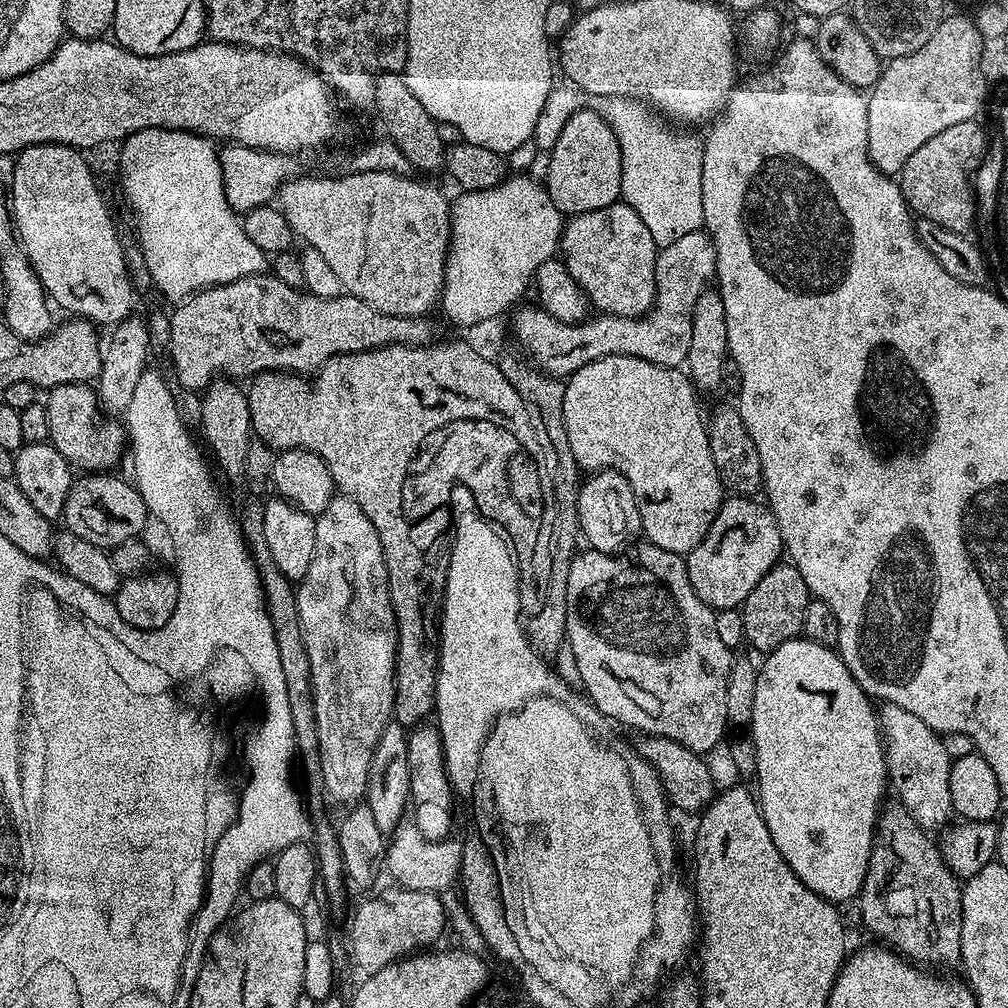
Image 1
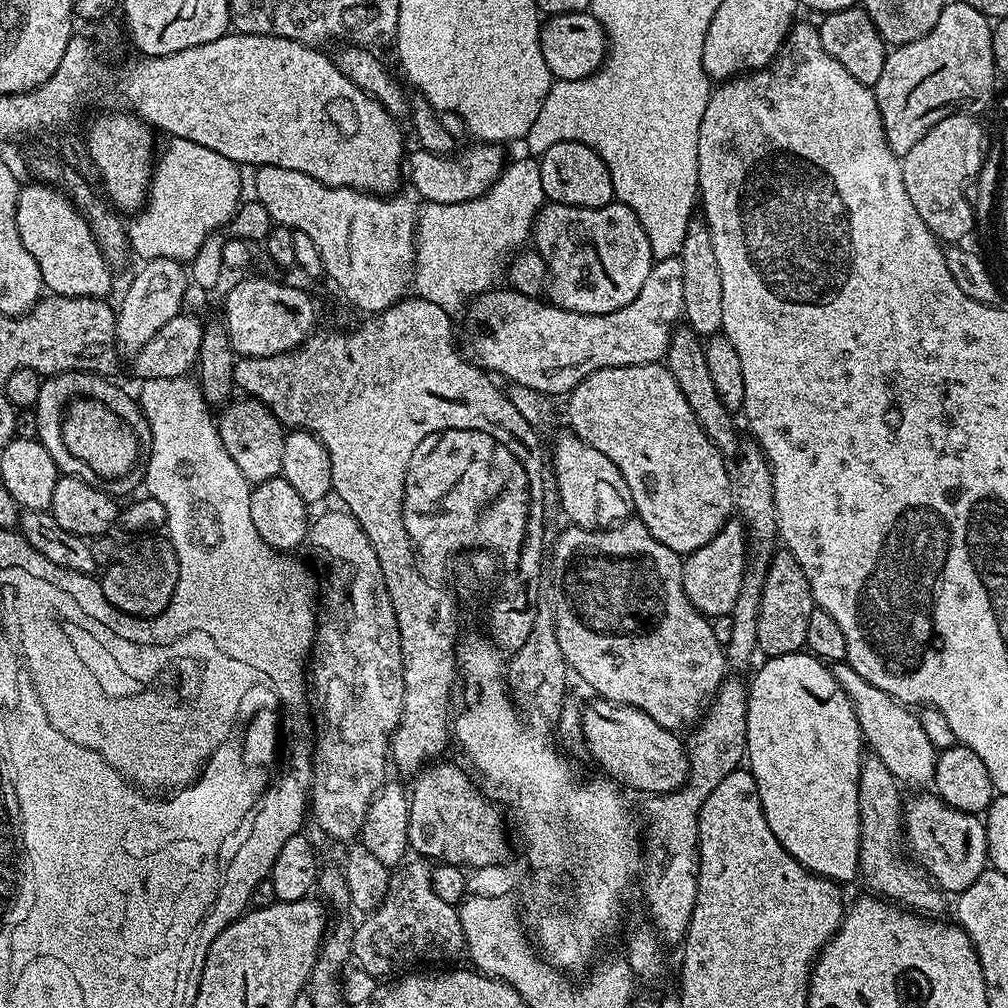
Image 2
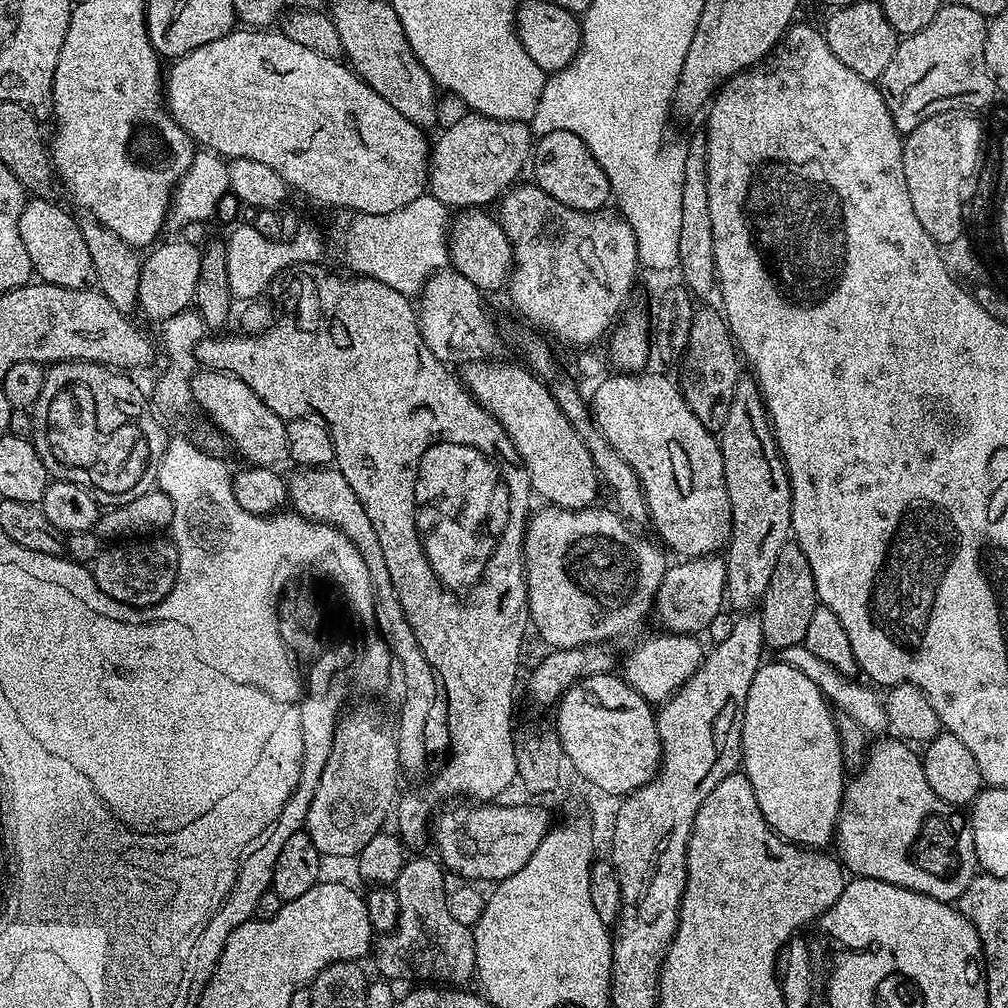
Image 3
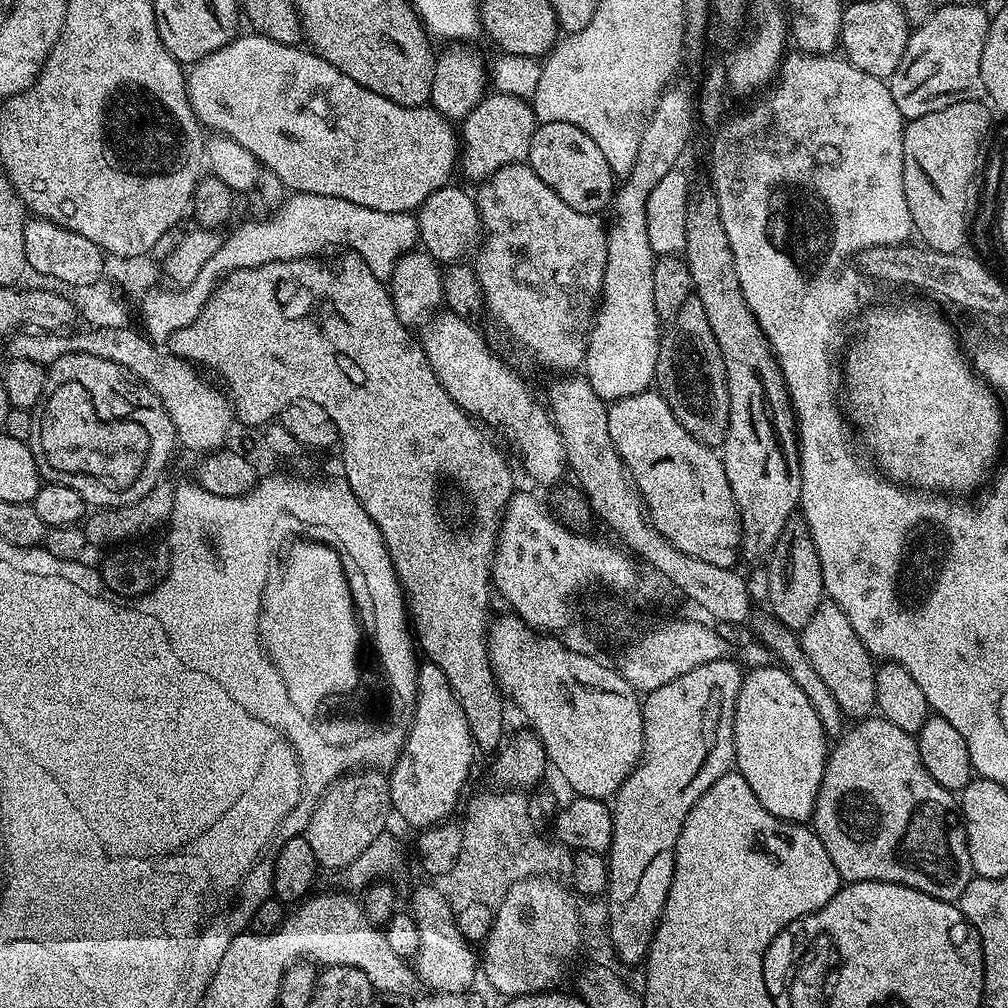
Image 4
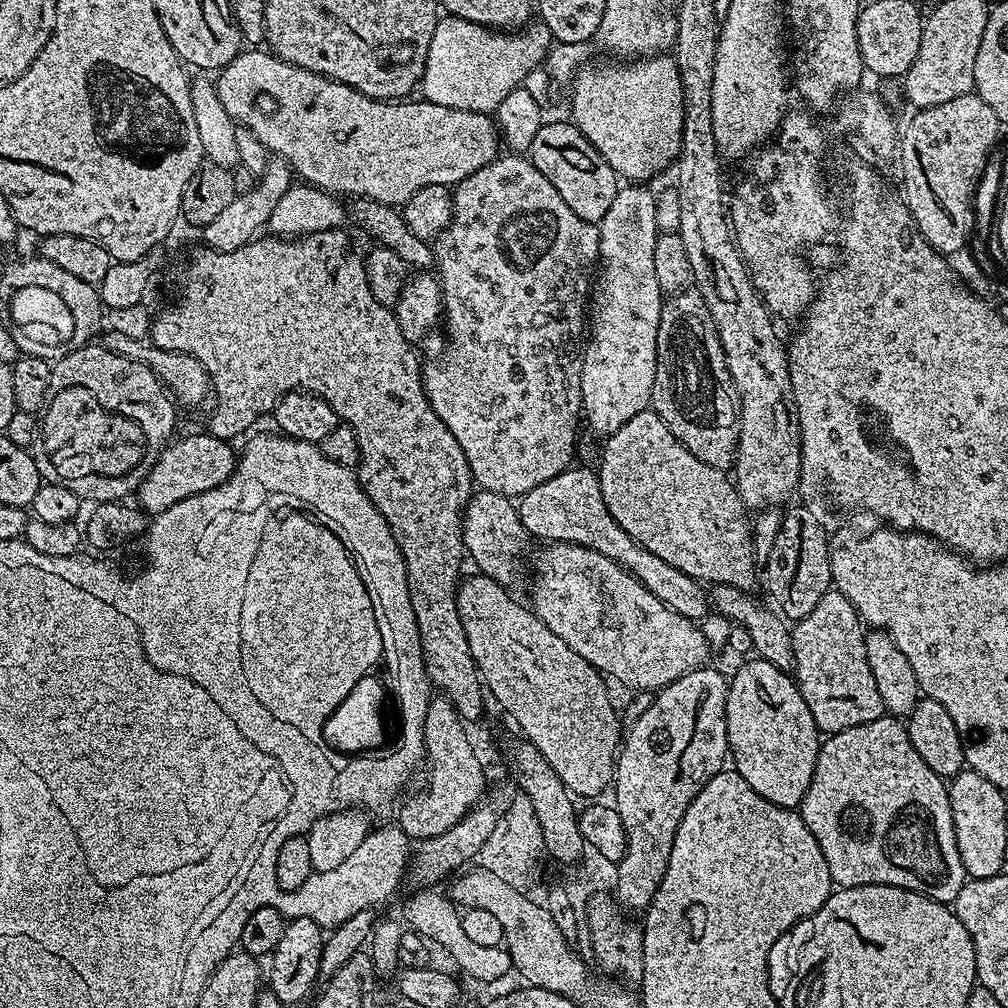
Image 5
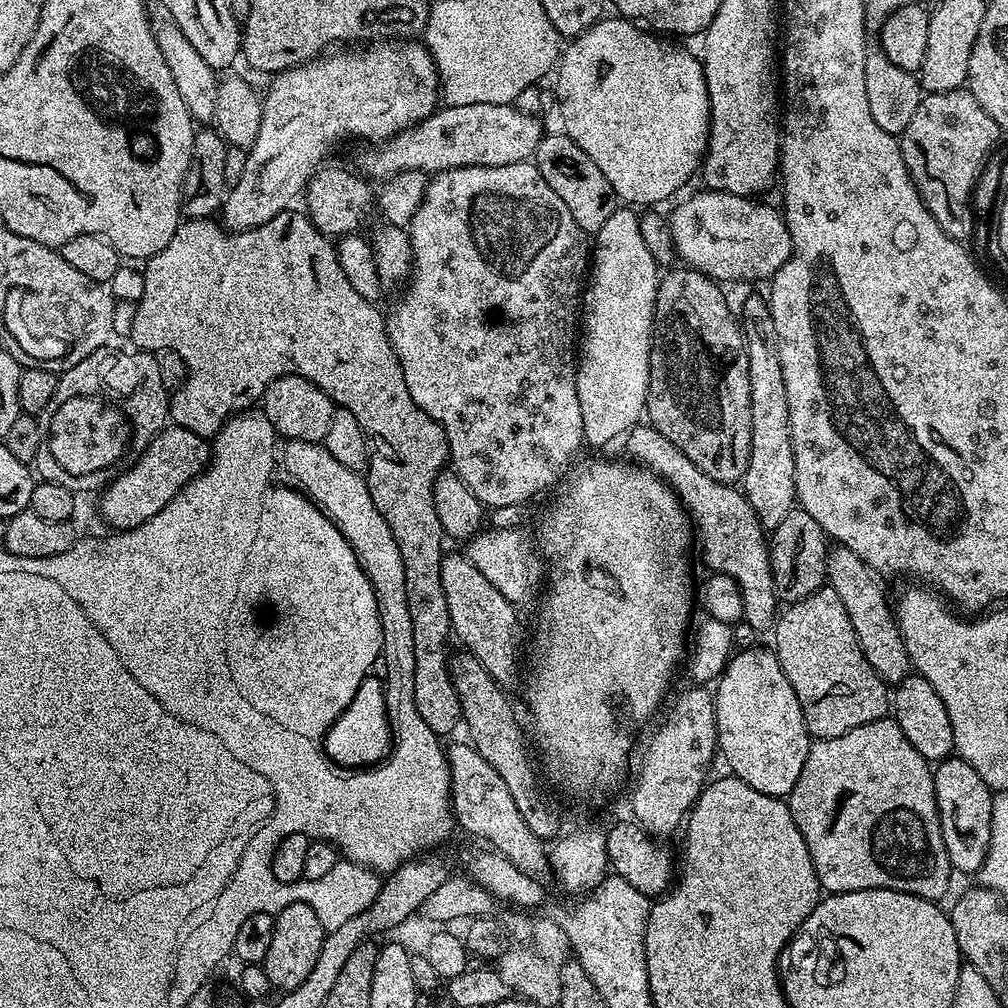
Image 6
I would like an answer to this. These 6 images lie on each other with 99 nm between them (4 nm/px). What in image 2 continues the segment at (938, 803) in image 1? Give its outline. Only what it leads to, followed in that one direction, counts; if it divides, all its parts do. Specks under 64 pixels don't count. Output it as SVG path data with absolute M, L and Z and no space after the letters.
M837 661L831 665L831 670L838 684L846 690L847 697L855 708L860 732L870 751L878 754L882 762L886 762L886 770L890 770L890 774L894 774L894 778L901 785L909 784L910 787L916 788L912 790L927 789L924 787L927 784L929 787L935 778L938 751L924 732L919 717L892 695L866 682L847 662Z

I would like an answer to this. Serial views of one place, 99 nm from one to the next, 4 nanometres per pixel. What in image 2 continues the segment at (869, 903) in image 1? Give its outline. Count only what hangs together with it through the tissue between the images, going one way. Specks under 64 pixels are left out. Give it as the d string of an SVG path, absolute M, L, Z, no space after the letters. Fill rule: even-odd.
M869 751L860 764L858 778L858 814L860 815L859 879L869 893L917 914L940 914L945 893L932 882L932 877L915 862L906 859L904 843L904 805L900 798L901 785L886 770L886 762ZM904 856L905 860L904 861ZM908 863L908 864L907 864Z

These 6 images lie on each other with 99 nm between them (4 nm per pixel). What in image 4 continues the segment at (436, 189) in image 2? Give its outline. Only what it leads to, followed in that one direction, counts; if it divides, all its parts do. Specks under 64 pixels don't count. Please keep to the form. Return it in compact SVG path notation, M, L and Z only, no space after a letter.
M498 91L485 95L459 125L458 140L462 145L462 155L458 160L459 171L464 171L475 182L483 182L506 166L525 163L537 126L534 110L525 97Z

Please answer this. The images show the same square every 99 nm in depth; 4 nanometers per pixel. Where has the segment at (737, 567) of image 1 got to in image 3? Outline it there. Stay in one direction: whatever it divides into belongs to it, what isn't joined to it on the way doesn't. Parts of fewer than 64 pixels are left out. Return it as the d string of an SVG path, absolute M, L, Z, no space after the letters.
M720 554L694 556L681 559L681 564L673 563L664 571L662 586L658 586L654 616L665 620L676 634L707 633L710 622L726 604L725 557Z

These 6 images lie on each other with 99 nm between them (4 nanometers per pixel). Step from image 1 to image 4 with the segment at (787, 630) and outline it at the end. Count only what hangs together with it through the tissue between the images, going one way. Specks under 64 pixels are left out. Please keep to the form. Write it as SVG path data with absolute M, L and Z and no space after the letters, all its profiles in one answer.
M793 514L786 526L782 526L782 534L778 534L778 542L774 542L766 567L770 582L767 607L771 615L782 622L782 626L803 630L806 622L810 622L814 610L818 610L818 606L826 598L822 582L822 562L818 558L818 550L814 550L814 538L803 516Z

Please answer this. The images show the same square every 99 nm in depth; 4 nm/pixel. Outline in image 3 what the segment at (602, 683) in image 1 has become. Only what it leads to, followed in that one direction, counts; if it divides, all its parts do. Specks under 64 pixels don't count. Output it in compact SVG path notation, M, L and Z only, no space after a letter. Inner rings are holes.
M540 507L529 515L528 531L524 534L524 575L528 582L528 614L534 632L536 628L552 650L616 642L619 636L630 635L653 611L658 586L662 586L664 571L670 567L669 561L664 561L665 549L639 536L636 533L639 531L611 507ZM667 634L668 636L652 636L645 644L640 644L628 657L622 660L622 676L642 698L652 706L659 706L676 693L688 679L700 668L700 662L706 655L706 648L699 644L697 637L692 634Z

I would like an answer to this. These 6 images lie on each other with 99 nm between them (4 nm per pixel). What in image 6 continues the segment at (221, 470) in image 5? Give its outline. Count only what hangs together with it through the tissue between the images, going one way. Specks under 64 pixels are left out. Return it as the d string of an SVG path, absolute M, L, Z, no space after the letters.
M164 427L150 442L148 449L138 457L136 463L131 468L126 468L117 480L113 480L107 488L103 489L101 496L104 497L100 500L101 518L112 527L109 528L112 530L137 528L142 522L154 518L154 514L158 514L158 510L162 510L166 506L166 502L170 502L170 498L174 498L174 494L178 494L178 490L185 488L192 481L193 476L199 476L209 459L210 444L205 437L185 428Z

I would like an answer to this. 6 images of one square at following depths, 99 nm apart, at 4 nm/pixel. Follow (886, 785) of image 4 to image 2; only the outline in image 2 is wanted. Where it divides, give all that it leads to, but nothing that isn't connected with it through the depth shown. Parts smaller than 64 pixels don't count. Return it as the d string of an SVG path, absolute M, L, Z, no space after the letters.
M928 794L913 795L916 797L912 801L909 799L904 805L904 843L907 851L911 859L932 877L933 884L941 892L962 893L974 882L974 878L978 878L989 867L984 821L979 815L951 808L945 800L935 794L924 795Z

